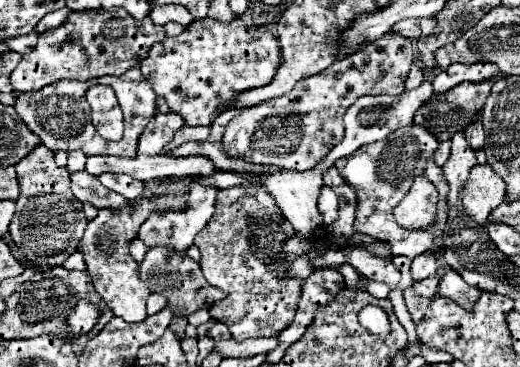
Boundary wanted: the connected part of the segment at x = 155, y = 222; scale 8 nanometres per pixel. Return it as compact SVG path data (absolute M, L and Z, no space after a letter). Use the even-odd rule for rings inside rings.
M192 182L190 192L182 194L186 196L186 208L184 210L162 212L162 214L150 214L150 218L142 224L138 238L154 248L158 244L166 244L170 248L174 248L178 254L186 254L186 250L192 246L194 236L198 234L198 230L202 230L206 226L206 222L210 220L210 216L214 214L214 200L216 200L216 186L204 186L200 182Z

